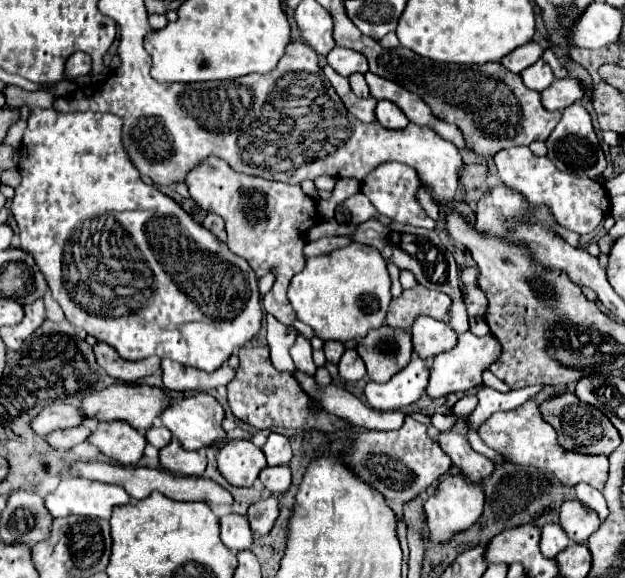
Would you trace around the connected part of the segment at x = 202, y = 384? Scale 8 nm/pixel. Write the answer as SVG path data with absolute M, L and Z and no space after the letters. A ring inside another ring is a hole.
M164 359L162 373L164 373L166 389L174 389L174 391L208 391L228 385L234 379L234 369L228 363L224 363L220 369L212 373L206 373L200 369L184 367L172 359Z

